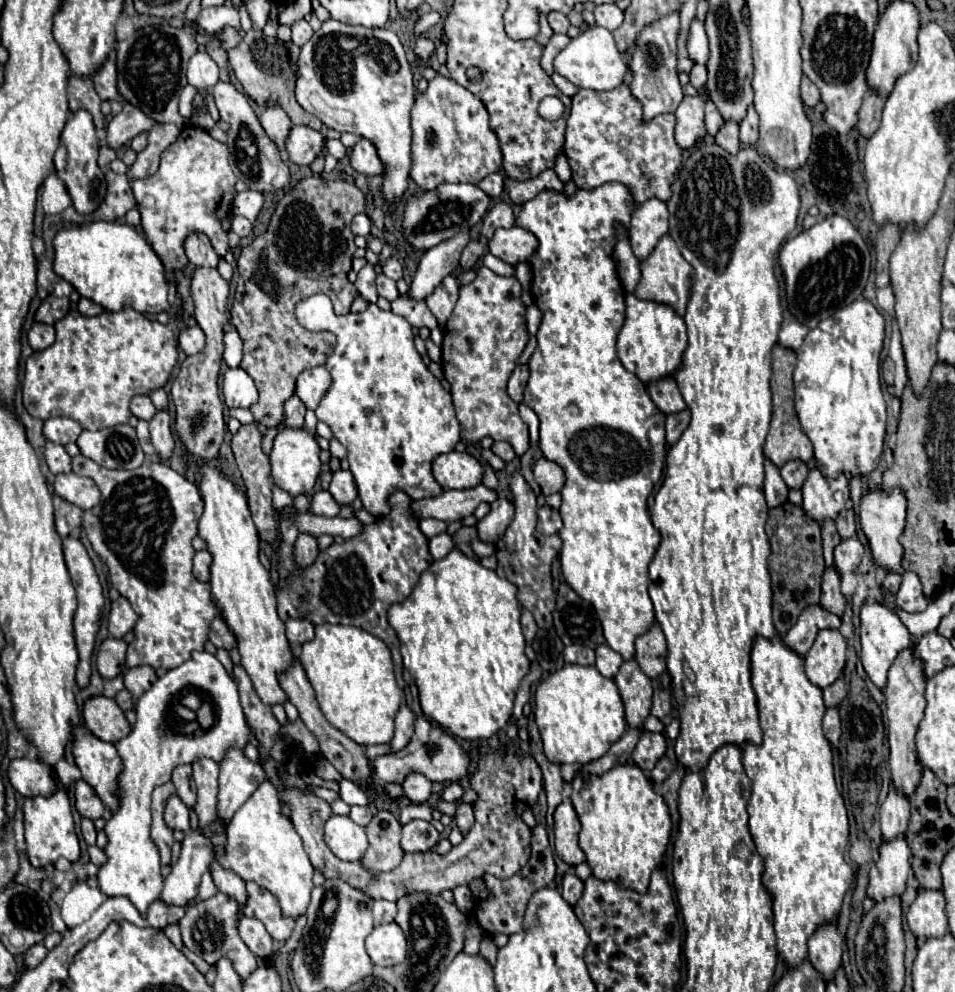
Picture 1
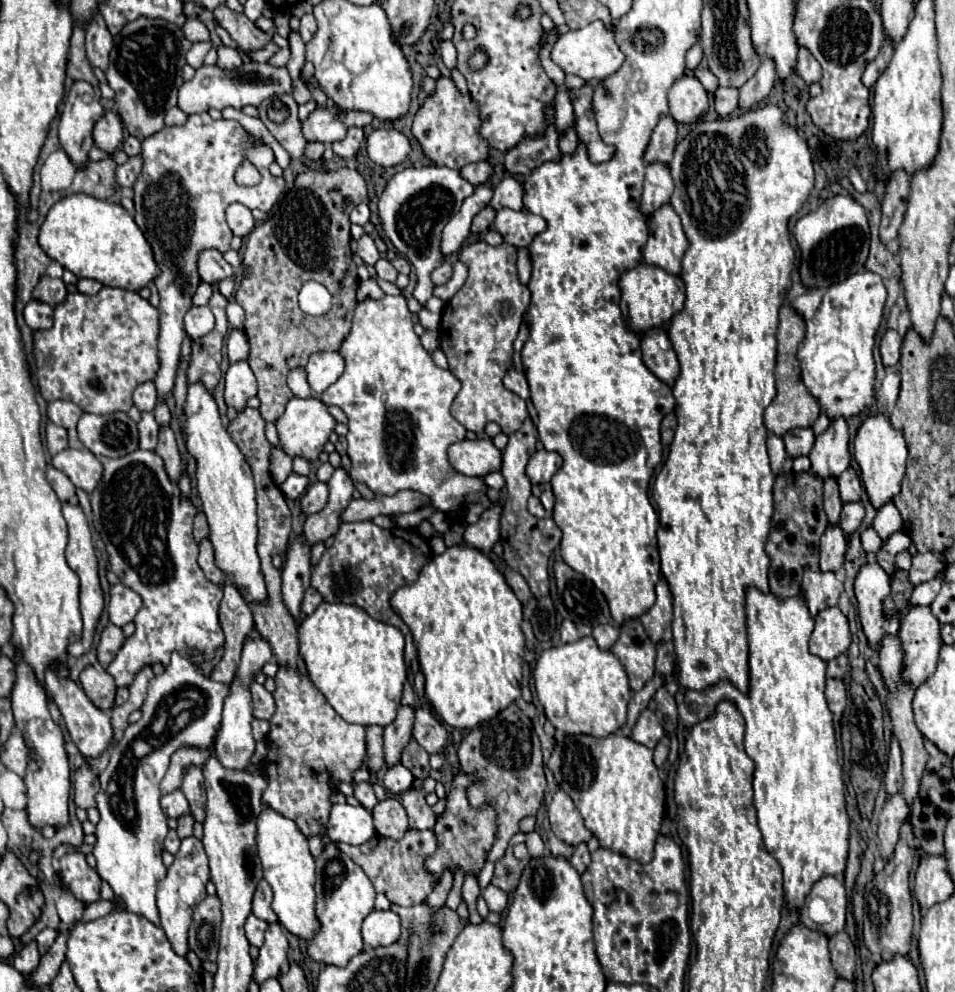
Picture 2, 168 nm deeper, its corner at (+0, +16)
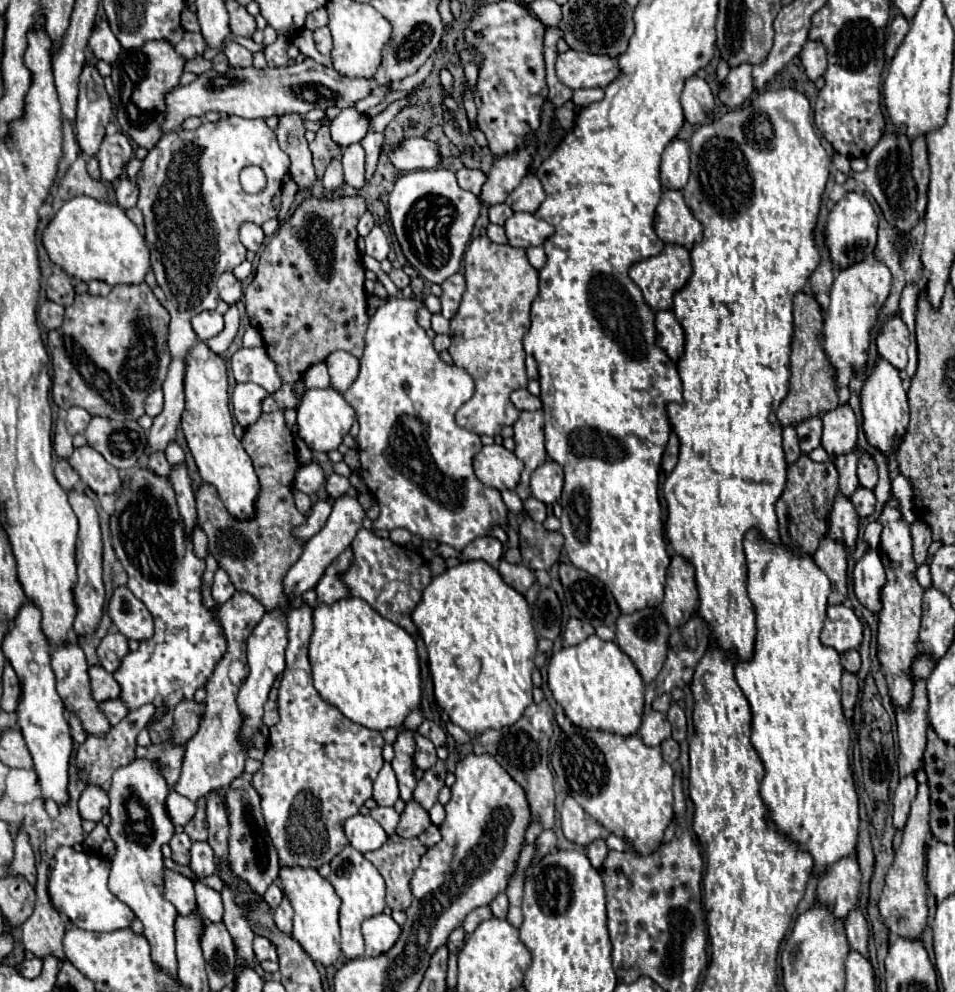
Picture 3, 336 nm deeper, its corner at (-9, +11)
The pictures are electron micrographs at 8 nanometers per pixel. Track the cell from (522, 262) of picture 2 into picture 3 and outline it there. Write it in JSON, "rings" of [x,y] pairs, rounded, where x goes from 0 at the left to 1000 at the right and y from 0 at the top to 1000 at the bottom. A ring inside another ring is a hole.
{"rings":[[[554,249],[552,251],[552,259],[554,259],[554,265],[560,269],[560,271],[566,271],[573,263],[573,257],[571,257],[571,251],[569,249]]]}

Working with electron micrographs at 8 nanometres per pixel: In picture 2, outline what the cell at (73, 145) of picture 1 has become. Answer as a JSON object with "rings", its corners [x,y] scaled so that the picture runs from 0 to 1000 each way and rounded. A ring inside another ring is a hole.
{"rings":[[[77,83],[67,111],[63,113],[61,139],[67,153],[73,157],[75,165],[86,171],[92,163],[92,153],[98,147],[96,129],[107,117],[109,109],[105,107],[98,89],[92,83]]]}

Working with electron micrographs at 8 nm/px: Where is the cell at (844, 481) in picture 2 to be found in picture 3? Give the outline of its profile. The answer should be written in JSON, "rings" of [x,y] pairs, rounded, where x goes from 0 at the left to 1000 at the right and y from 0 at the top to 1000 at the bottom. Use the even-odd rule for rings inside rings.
{"rings":[[[906,457],[899,463],[899,471],[897,471],[897,481],[899,481],[899,489],[906,489],[908,493],[914,493],[918,487],[918,469],[916,463]]]}

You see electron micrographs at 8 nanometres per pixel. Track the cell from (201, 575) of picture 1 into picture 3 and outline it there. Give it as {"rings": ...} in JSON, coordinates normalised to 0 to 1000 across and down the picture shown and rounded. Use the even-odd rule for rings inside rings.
{"rings":[[[227,574],[225,578],[225,586],[223,586],[223,604],[227,610],[234,610],[242,600],[246,598],[244,588],[240,586],[238,578],[234,574]]]}

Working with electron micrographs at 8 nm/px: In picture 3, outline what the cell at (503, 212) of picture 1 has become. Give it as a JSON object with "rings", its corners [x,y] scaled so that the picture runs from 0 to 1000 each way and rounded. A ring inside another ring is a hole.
{"rings":[[[554,174],[548,178],[546,186],[541,191],[537,191],[531,199],[531,207],[537,213],[552,213],[552,215],[560,215],[564,211],[564,207],[569,205],[569,201],[573,199],[566,182],[562,180],[560,174]]]}

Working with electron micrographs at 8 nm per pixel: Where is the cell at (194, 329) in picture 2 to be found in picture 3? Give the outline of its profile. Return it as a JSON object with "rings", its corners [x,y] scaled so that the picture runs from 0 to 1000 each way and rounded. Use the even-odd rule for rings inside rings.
{"rings":[[[213,314],[202,320],[202,332],[210,344],[219,344],[227,336],[234,334],[234,318],[227,314]]]}

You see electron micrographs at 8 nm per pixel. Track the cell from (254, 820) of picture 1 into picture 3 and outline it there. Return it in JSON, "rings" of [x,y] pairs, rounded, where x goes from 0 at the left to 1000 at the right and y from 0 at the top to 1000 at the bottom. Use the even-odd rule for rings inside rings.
{"rings":[[[294,876],[292,880],[294,896],[303,904],[309,924],[307,924],[307,945],[315,951],[315,955],[324,961],[324,965],[330,971],[336,971],[338,975],[351,973],[357,965],[355,955],[355,912],[357,906],[353,900],[349,900],[349,894],[345,888],[340,888],[332,876]]]}

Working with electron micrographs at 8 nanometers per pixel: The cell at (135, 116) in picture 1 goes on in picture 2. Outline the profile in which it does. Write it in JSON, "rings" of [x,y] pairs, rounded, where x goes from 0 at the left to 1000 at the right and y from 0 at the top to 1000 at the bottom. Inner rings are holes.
{"rings":[[[113,111],[98,127],[98,145],[113,155],[126,149],[130,141],[130,125],[128,117],[121,111]]]}

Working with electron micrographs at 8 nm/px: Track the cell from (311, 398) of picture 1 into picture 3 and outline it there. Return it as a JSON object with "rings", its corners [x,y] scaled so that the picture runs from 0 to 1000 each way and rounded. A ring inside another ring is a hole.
{"rings":[[[349,354],[342,362],[340,362],[342,370],[345,370],[345,378],[347,378],[347,388],[353,394],[363,394],[368,390],[368,386],[374,382],[376,376],[376,362],[370,360],[363,354]]]}

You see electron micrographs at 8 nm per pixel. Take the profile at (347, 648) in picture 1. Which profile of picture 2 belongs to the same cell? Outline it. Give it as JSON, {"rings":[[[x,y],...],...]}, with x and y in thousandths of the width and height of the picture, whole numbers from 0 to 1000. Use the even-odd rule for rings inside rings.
{"rings":[[[337,607],[327,621],[320,621],[312,631],[314,659],[320,667],[323,683],[339,700],[341,708],[362,726],[377,732],[406,732],[415,724],[415,714],[419,712],[421,690],[425,685],[423,671],[423,641],[417,633],[387,623],[375,611],[346,609]]]}

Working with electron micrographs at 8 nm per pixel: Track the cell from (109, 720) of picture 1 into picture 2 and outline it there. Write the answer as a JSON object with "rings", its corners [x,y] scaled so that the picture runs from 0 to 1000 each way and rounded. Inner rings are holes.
{"rings":[[[92,671],[86,679],[84,679],[84,690],[90,698],[90,702],[94,704],[94,708],[105,714],[105,716],[117,716],[119,714],[119,700],[121,700],[121,690],[117,685],[117,681],[113,681],[113,677],[109,675],[101,675],[96,671]]]}

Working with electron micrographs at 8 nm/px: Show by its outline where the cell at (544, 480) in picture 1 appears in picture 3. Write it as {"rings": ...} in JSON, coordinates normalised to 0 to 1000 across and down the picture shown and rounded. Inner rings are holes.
{"rings":[[[571,465],[556,477],[556,499],[571,509],[583,507],[590,491],[590,473],[581,465]]]}

